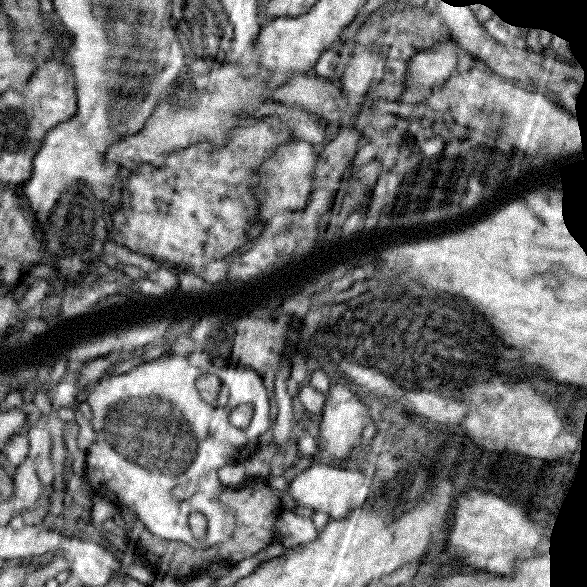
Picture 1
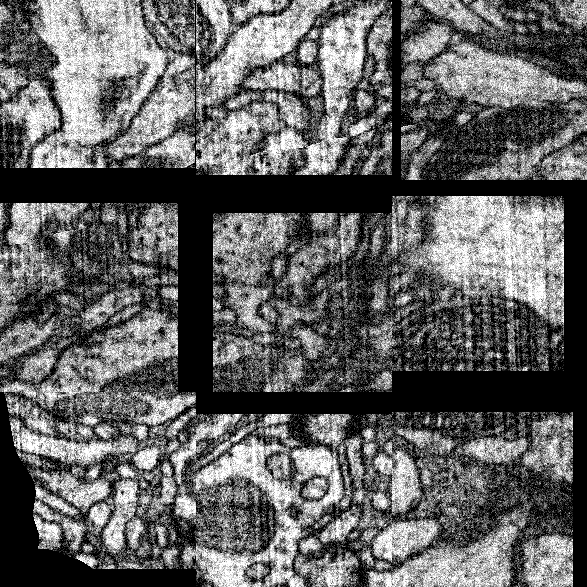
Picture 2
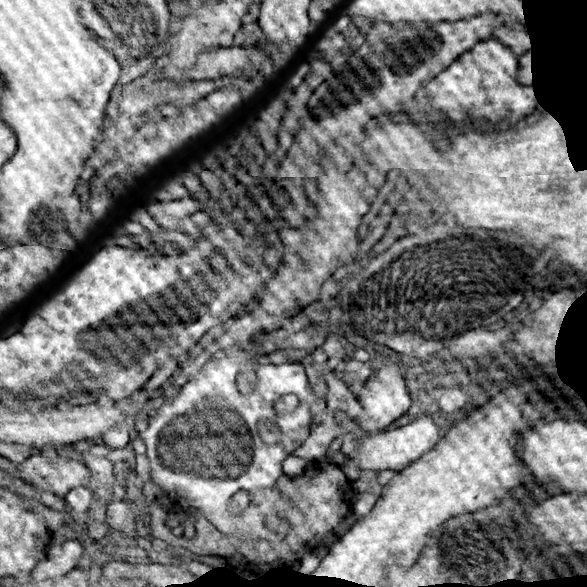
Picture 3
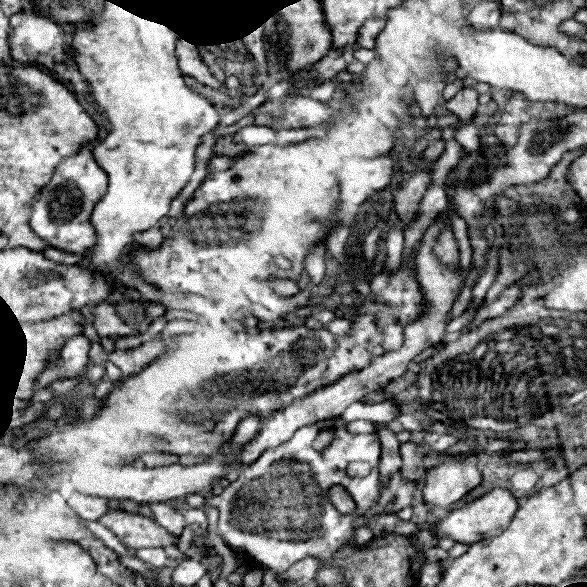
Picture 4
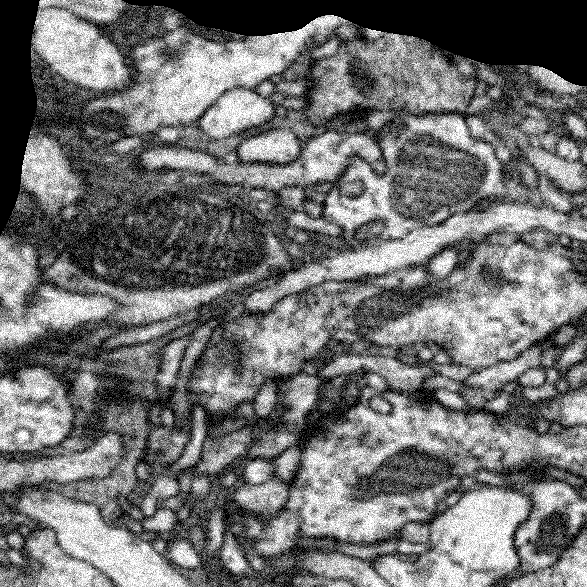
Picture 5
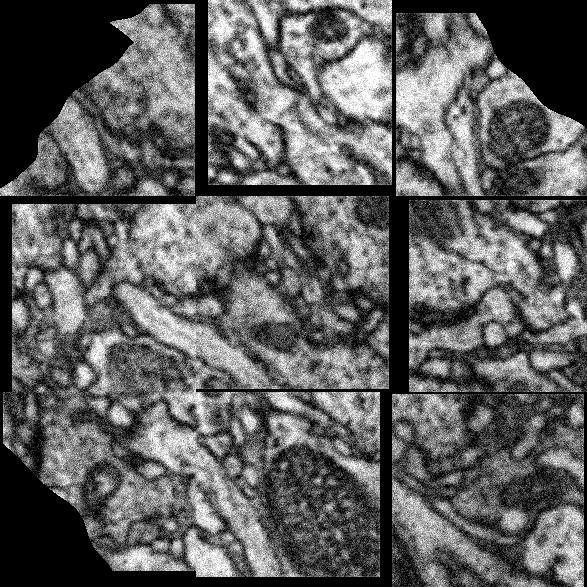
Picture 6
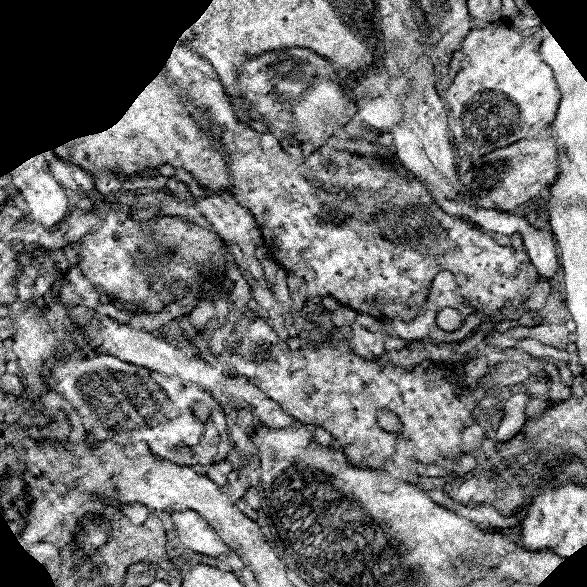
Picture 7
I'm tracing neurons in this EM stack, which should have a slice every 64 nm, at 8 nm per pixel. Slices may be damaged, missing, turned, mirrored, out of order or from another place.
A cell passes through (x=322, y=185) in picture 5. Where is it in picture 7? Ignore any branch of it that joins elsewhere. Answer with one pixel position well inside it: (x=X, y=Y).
(x=217, y=472)

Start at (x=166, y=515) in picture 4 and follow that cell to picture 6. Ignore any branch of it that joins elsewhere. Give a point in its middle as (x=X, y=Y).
(x=88, y=264)

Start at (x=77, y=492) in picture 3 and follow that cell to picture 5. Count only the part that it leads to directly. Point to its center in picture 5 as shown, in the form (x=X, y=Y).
(x=566, y=149)

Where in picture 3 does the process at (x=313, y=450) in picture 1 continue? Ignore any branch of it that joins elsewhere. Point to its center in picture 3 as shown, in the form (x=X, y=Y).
(x=339, y=398)

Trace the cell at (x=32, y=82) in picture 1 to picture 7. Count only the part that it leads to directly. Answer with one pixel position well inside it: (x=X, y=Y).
(x=272, y=83)

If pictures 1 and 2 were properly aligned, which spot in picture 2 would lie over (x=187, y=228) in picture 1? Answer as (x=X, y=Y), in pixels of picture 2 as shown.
(x=233, y=241)

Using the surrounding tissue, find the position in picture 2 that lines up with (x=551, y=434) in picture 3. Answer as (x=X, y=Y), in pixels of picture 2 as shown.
(x=555, y=546)

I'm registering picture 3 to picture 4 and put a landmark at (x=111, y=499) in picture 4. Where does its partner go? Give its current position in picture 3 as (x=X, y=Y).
(x=36, y=441)

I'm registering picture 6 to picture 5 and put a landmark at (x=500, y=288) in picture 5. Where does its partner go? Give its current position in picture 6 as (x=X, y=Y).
(x=190, y=261)

